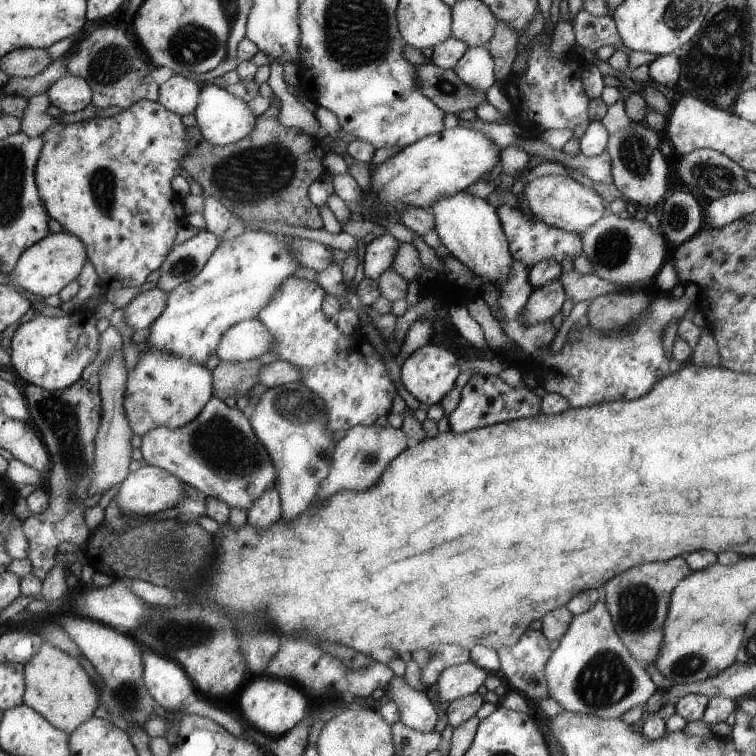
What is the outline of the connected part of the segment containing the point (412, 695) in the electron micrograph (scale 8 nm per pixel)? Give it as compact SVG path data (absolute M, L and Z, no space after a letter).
M395 675L391 685L386 688L388 698L400 708L402 724L416 732L432 732L438 722L438 707L431 697L431 692L422 692L412 686L404 677Z

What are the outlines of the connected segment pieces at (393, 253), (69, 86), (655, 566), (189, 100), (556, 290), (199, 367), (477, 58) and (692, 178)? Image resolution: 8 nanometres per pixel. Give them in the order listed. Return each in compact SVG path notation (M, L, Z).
M391 234L377 236L369 244L366 244L364 256L362 256L362 270L364 270L365 276L376 280L376 278L380 278L380 274L392 269L402 245Z
M69 74L60 78L48 94L52 97L54 105L63 112L80 112L93 104L95 88L87 78Z
M672 558L672 562L652 562L634 566L624 574L618 574L604 586L606 602L610 608L615 626L623 641L631 649L631 653L646 667L655 664L659 650L663 646L665 624L671 606L671 594L680 581L692 572L684 558Z
M175 74L160 85L160 104L180 117L199 108L200 86Z
M556 278L546 286L534 289L527 301L524 318L528 324L551 321L554 315L561 311L565 299L564 285Z
M141 347L136 366L127 370L124 394L124 412L132 432L142 436L159 426L179 429L195 421L214 397L212 381L211 372L203 364L182 358L179 354Z
M468 47L453 69L464 84L480 92L486 93L497 81L494 74L494 60L486 47Z
M698 149L679 156L675 165L684 186L690 190L702 188L702 196L712 200L744 192L750 186L746 170L714 149Z

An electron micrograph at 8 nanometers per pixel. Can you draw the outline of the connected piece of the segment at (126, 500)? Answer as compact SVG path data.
M142 464L138 470L129 472L116 492L115 499L118 508L124 514L156 514L174 508L179 502L187 497L187 484L182 479L176 478L174 474L170 474L168 470L162 470L160 467L154 467Z

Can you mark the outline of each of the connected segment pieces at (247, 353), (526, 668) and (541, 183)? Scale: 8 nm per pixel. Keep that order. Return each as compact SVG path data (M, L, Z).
M258 319L239 322L223 336L217 356L224 362L257 359L270 350L270 332Z
M527 630L516 646L504 646L497 653L500 676L505 682L510 682L515 691L536 700L551 698L544 667L552 650L542 631Z
M547 175L534 178L524 186L522 196L533 216L543 219L548 226L581 236L604 216L604 204L596 190L580 186L577 180L568 176Z

